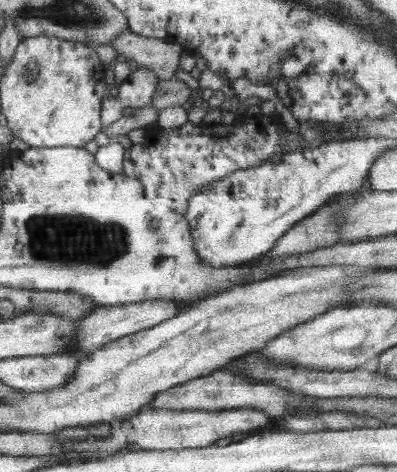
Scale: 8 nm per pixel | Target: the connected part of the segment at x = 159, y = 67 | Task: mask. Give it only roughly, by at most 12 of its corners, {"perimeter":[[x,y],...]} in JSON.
{"perimeter":[[123,31],[110,43],[138,68],[176,79],[181,43]]}

